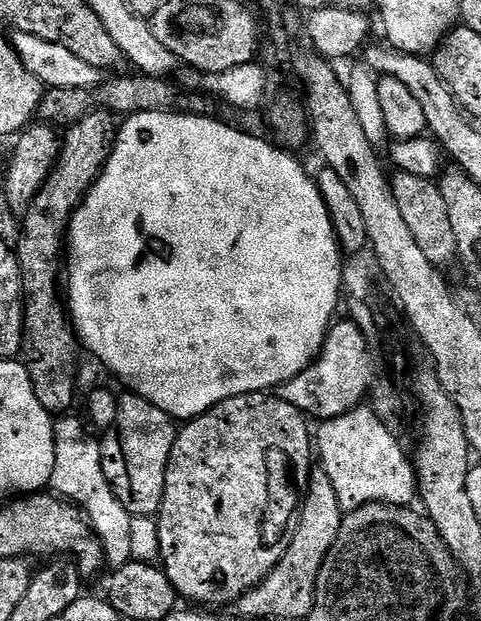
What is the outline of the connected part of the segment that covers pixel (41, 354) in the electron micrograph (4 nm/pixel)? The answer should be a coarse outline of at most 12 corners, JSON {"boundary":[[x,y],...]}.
{"boundary":[[95,111],[69,126],[21,214],[20,360],[51,415],[78,393],[64,296],[70,221],[118,141]]}

